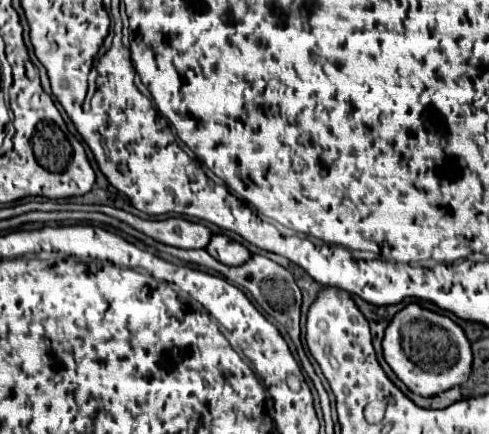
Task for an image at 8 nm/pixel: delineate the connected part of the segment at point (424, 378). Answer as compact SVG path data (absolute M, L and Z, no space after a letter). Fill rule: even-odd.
M412 303L404 307L388 325L384 341L384 359L398 375L398 379L412 391L424 397L438 395L452 387L462 385L472 367L472 351L464 331L446 315L422 309Z

